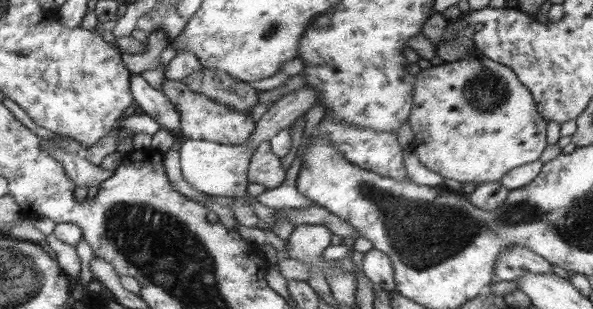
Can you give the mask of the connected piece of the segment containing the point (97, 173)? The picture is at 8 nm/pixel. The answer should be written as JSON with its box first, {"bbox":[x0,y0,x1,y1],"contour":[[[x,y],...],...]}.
{"bbox":[47,147,113,188],"contour":[[[58,147],[47,152],[47,156],[54,157],[63,165],[66,176],[73,181],[75,187],[93,188],[93,186],[98,186],[102,180],[113,174],[113,170],[104,170],[87,162],[85,156],[80,157],[77,154],[69,154],[61,151]]]}

